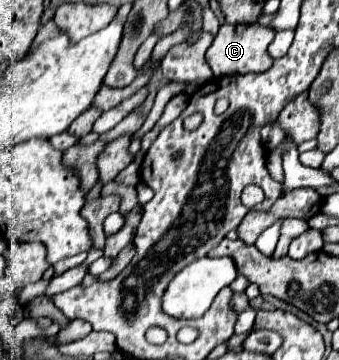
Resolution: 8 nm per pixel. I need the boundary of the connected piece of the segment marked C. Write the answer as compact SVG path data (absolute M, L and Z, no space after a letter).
M255 23L247 25L223 25L207 51L207 63L213 69L215 77L225 75L245 75L245 73L263 73L273 65L273 59L267 53L269 43L273 41L275 31Z

